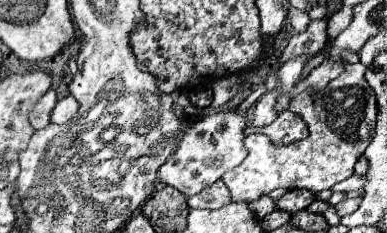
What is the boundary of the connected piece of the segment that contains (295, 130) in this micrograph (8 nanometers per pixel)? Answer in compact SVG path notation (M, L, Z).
M282 111L270 125L266 127L246 127L244 130L245 135L249 135L258 131L270 137L270 141L278 143L278 145L290 145L294 141L302 141L306 135L308 135L308 129L306 129L306 123L296 117L294 113L290 111Z

